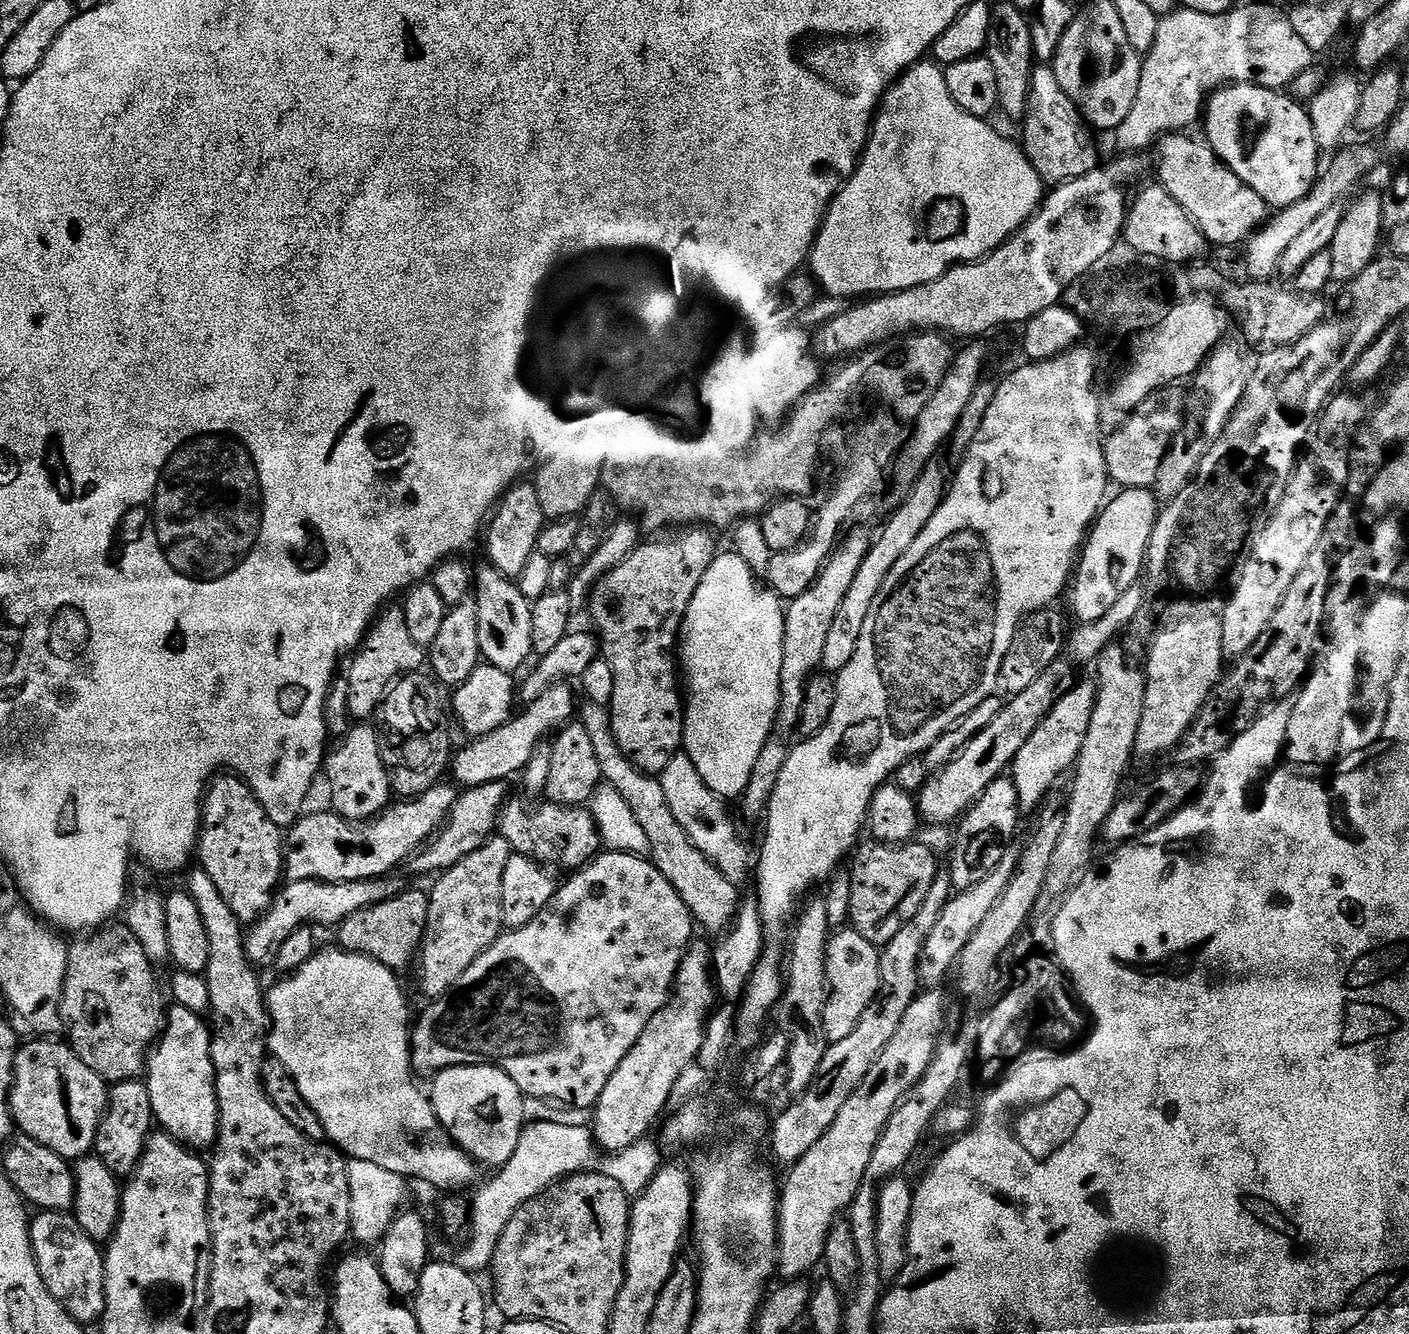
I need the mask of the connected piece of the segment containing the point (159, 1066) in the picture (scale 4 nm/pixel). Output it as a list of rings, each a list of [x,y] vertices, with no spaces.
[[[169,1007],[164,1030],[149,1052],[146,1065],[146,1083],[155,1123],[189,1150],[211,1149],[220,1129],[212,1032],[200,1020],[203,1019],[199,1012]]]

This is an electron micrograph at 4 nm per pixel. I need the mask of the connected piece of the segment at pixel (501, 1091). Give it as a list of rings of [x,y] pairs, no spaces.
[[[492,1064],[448,1068],[436,1073],[431,1084],[430,1099],[436,1117],[463,1152],[477,1165],[484,1167],[485,1164],[491,1170],[499,1170],[510,1162],[518,1147],[520,1132],[526,1125],[525,1097],[504,1071]]]

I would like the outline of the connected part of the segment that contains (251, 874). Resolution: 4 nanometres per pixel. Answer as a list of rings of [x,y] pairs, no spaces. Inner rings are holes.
[[[220,774],[206,789],[200,813],[198,864],[214,878],[218,894],[230,906],[241,925],[251,926],[271,908],[274,893],[284,876],[285,837],[266,814],[258,798],[235,774]],[[200,856],[200,860],[199,860]]]

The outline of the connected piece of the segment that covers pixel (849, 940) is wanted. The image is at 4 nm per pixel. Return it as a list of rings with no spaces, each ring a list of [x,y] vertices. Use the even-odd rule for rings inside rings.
[[[853,928],[839,929],[829,937],[827,946],[828,1000],[823,1010],[823,1030],[829,1043],[842,1041],[853,1028],[867,1005],[873,1003],[881,985],[879,947],[867,942]]]

